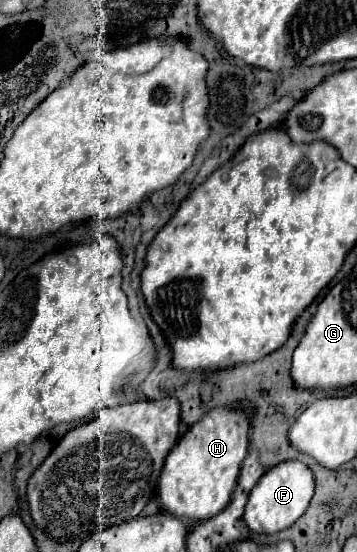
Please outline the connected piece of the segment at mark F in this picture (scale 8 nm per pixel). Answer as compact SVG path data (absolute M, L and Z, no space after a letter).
M301 461L279 463L277 467L265 471L261 481L253 487L253 493L249 493L243 521L255 533L275 533L287 529L305 513L313 497L313 489L315 489L315 477L305 463Z

